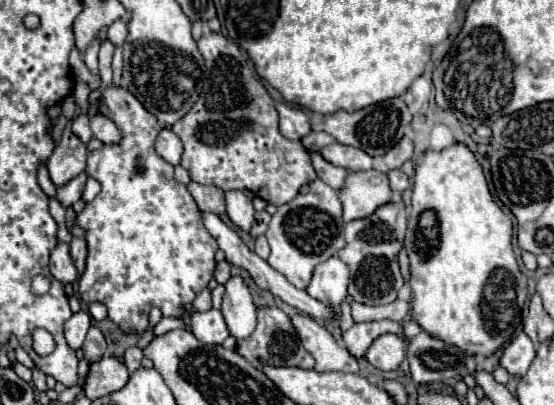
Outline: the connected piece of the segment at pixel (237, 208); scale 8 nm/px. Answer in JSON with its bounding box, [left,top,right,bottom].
[225,190,255,232]

